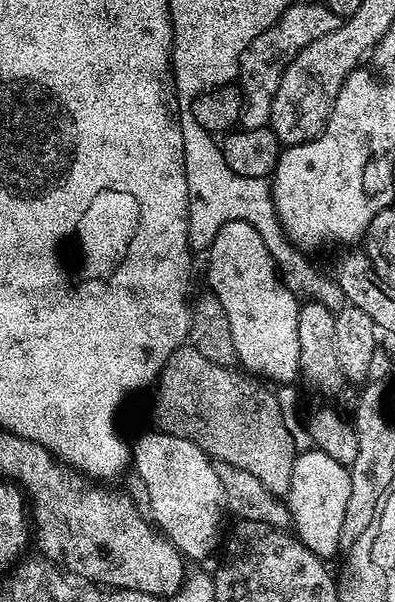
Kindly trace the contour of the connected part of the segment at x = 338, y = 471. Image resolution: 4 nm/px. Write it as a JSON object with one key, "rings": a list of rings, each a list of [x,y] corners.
{"rings":[[[317,448],[306,450],[297,456],[286,494],[286,504],[292,515],[291,528],[295,536],[299,537],[307,549],[314,551],[314,555],[331,559],[336,552],[341,552],[340,536],[350,493],[351,475],[348,467],[330,459]]]}

